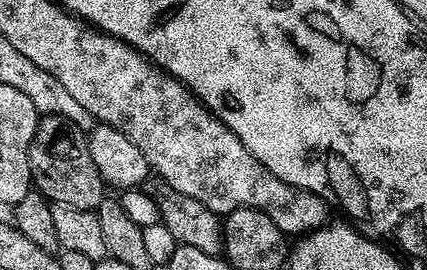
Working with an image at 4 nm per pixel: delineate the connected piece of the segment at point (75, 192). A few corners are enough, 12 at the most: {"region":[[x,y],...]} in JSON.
{"region":[[37,119],[28,161],[52,204],[95,210],[106,185],[85,133]]}

